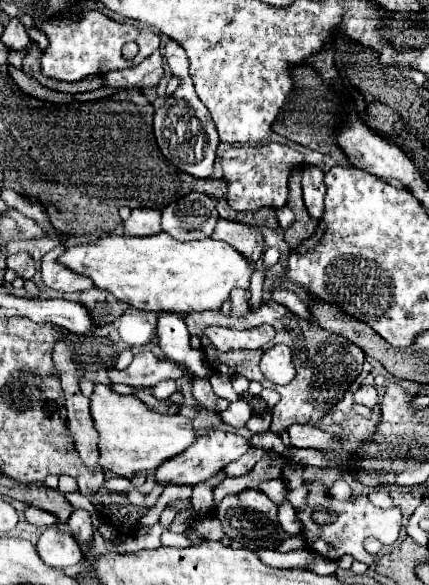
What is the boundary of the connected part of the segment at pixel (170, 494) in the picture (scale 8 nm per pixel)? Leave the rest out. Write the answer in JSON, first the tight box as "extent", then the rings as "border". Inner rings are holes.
{"extent":[152,485,190,513],"border":[[[170,485],[170,487],[166,487],[166,489],[164,489],[164,493],[160,495],[160,499],[158,499],[156,507],[152,509],[152,513],[160,513],[160,511],[162,511],[162,507],[164,507],[166,503],[176,501],[176,499],[180,499],[180,497],[188,497],[188,493],[190,493],[190,487],[184,487],[184,485],[180,485],[180,487]],[[184,489],[186,489],[186,491],[184,491]]]}

